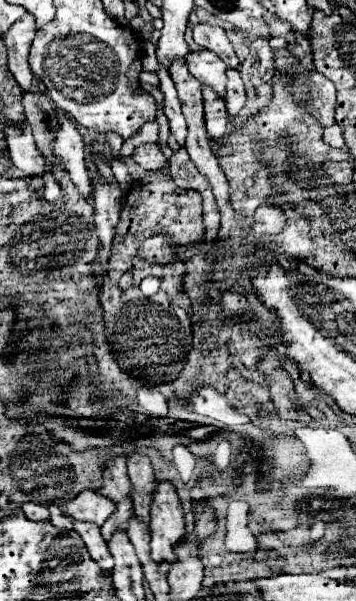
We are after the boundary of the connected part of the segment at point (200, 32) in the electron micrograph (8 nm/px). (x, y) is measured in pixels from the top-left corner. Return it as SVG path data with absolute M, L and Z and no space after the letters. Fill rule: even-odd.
M200 23L193 29L193 39L201 47L217 53L231 69L239 71L239 59L233 51L233 45L229 43L226 32L219 26L212 26L207 23Z

